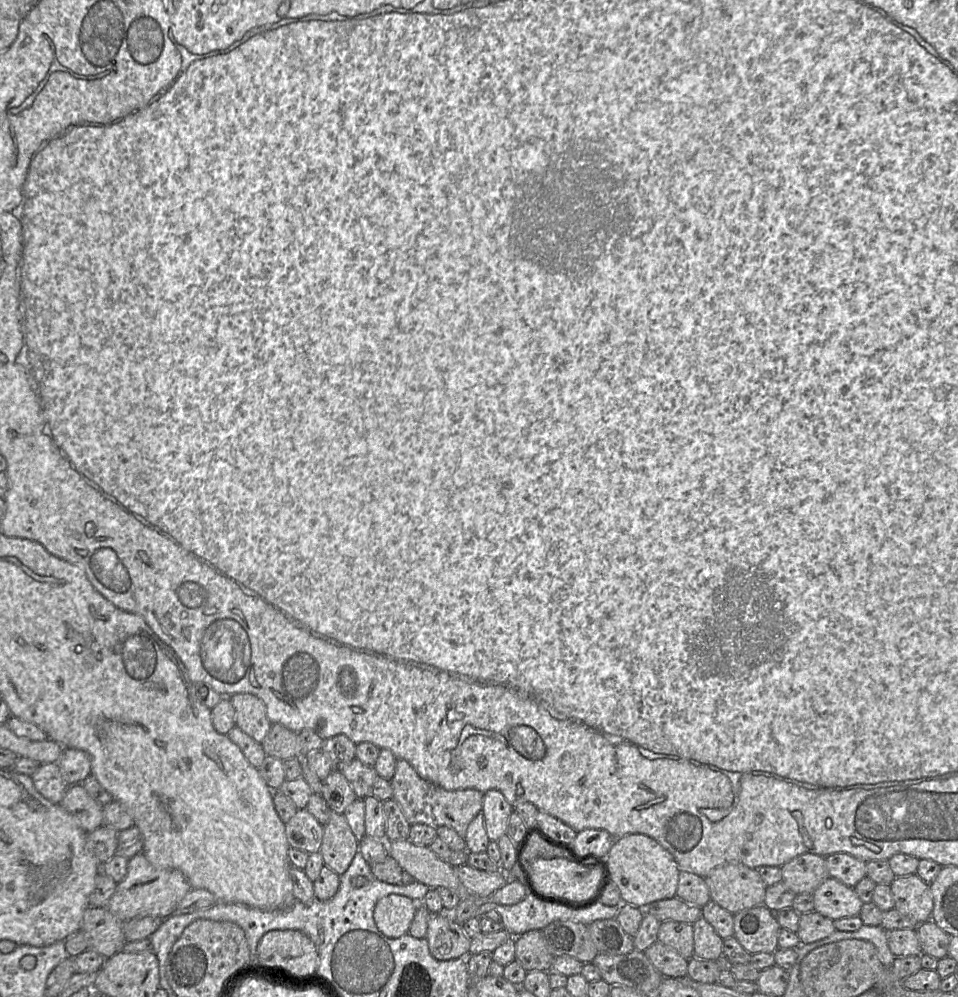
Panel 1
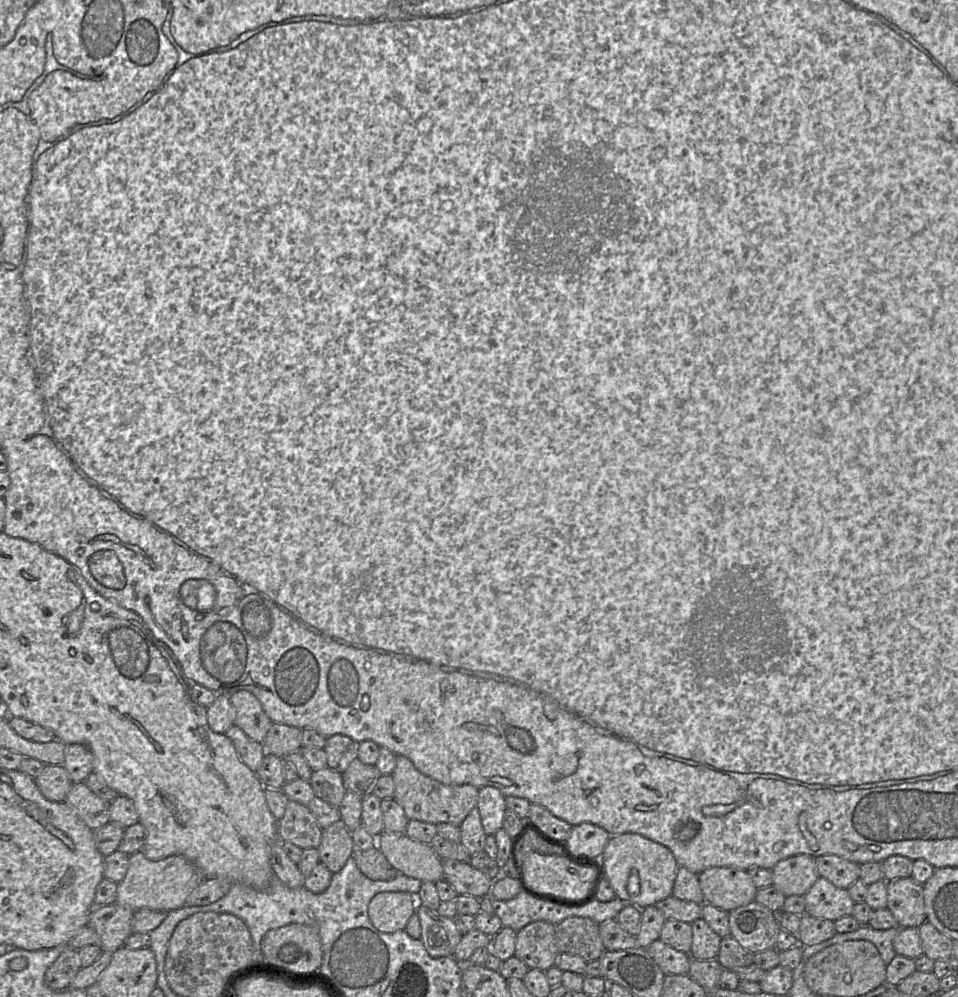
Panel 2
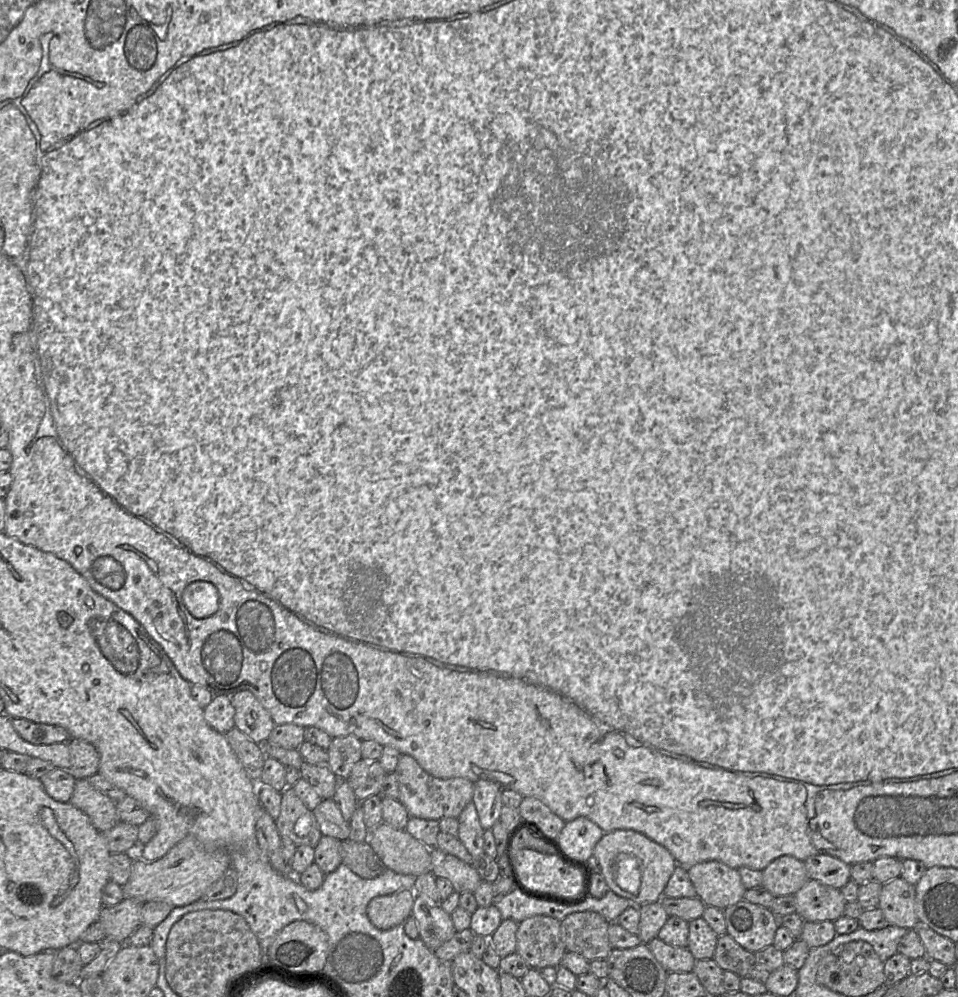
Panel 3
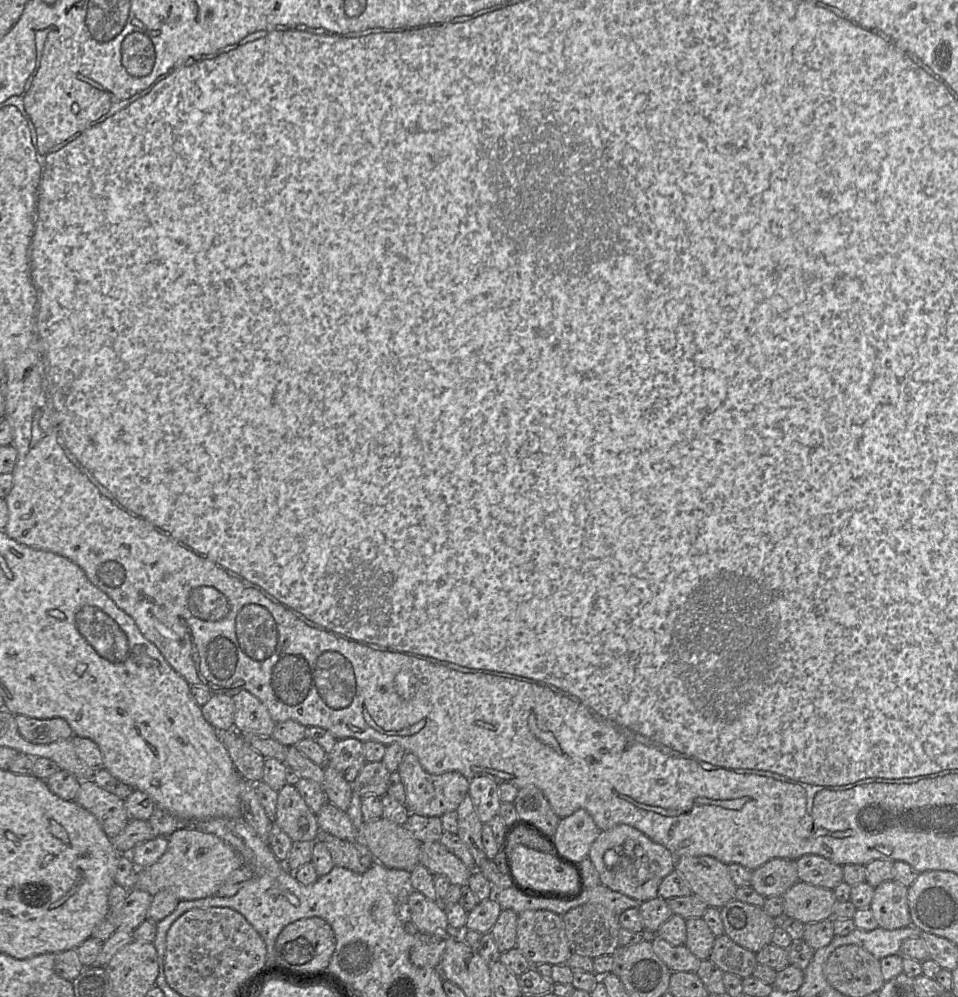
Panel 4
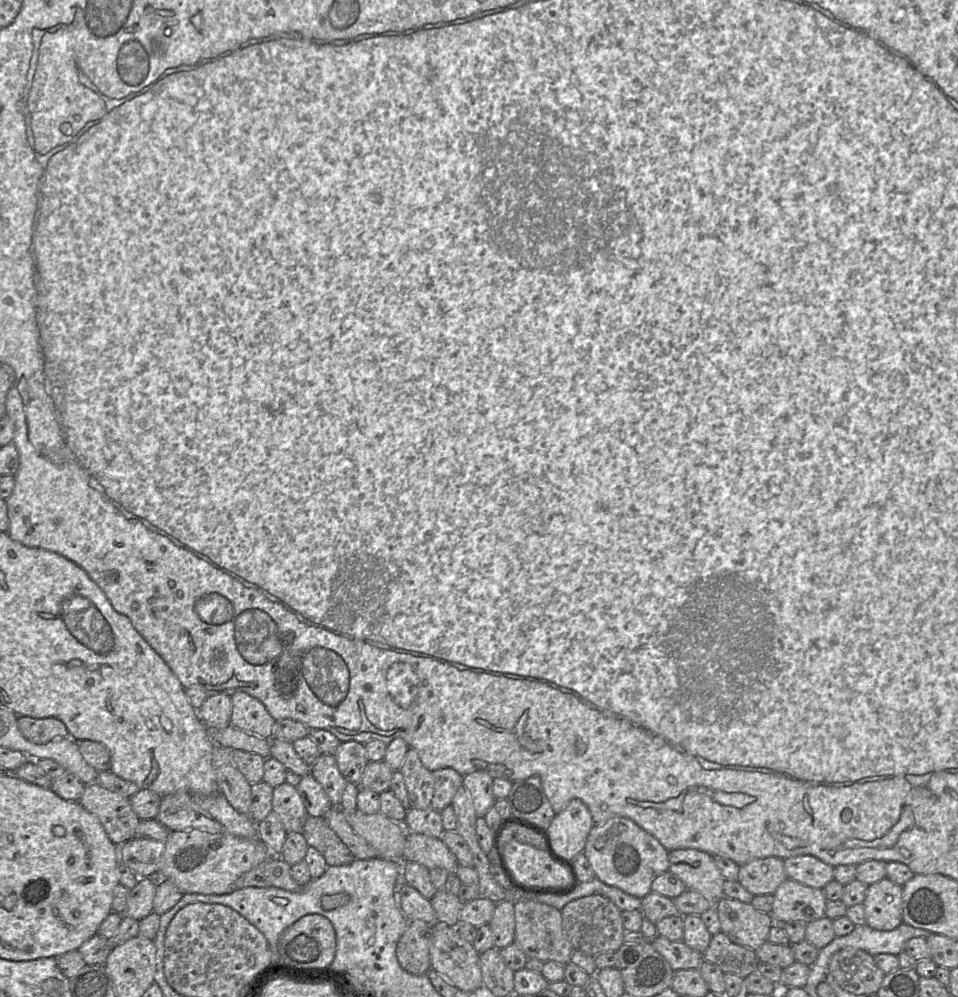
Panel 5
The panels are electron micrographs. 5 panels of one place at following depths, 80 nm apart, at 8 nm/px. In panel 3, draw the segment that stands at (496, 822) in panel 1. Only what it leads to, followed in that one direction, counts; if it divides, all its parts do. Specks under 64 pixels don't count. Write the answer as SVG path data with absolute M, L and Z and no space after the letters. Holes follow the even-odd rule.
M479 779L474 783L473 803L479 816L480 824L484 830L491 829L499 820L503 802L502 789L493 781Z

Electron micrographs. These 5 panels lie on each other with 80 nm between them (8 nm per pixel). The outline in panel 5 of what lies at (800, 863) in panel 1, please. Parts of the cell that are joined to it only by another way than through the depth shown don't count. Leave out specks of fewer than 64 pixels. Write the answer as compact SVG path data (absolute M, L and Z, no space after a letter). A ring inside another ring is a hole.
M778 857L754 859L740 865L737 879L754 896L773 895L785 880L784 862Z

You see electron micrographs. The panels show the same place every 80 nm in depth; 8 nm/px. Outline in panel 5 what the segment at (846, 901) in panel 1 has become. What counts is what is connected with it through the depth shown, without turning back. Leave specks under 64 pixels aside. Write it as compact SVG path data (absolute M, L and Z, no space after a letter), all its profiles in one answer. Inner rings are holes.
M787 879L773 893L771 916L776 924L786 924L792 921L810 923L825 916L827 899L822 889L806 886L797 881Z

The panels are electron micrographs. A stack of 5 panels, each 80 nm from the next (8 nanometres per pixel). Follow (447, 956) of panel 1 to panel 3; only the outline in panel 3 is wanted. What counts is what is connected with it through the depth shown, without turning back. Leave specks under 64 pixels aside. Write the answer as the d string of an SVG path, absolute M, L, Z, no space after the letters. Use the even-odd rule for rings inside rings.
M417 894L411 915L416 919L420 939L431 951L456 933L450 914L423 894Z

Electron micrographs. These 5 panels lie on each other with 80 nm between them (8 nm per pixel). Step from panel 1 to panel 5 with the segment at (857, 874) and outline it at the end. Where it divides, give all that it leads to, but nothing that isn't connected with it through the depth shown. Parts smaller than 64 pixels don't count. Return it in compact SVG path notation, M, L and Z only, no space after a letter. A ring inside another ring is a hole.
M811 855L783 859L787 879L823 889L834 880L834 867Z

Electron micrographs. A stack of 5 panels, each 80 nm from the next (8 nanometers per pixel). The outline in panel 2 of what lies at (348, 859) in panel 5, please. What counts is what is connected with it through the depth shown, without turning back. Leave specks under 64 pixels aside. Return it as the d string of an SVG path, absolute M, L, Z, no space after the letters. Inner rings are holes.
M377 846L366 850L354 848L352 857L362 874L373 881L392 880L399 874Z

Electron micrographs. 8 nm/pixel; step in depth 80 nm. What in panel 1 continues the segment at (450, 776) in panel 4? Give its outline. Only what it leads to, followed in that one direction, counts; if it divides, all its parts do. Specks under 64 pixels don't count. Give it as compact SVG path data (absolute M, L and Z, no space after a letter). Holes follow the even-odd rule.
M397 759L391 779L393 797L410 825L426 824L435 829L440 826L453 828L463 839L471 821L482 811L484 793L475 789L445 790L423 779L410 763Z

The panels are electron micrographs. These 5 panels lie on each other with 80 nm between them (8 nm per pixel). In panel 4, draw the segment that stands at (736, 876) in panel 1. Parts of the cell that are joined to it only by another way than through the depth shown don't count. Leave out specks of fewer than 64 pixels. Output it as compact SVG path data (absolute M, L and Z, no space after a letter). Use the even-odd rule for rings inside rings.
M682 856L676 859L675 870L683 877L692 894L704 901L708 907L721 909L735 899L735 885L728 866L711 856Z

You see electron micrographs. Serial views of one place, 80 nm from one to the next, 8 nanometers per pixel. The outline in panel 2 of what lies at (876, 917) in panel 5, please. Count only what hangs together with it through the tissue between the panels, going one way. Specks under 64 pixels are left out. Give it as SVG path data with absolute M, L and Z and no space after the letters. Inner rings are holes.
M912 877L887 881L887 909L901 928L918 928L927 920L923 884Z

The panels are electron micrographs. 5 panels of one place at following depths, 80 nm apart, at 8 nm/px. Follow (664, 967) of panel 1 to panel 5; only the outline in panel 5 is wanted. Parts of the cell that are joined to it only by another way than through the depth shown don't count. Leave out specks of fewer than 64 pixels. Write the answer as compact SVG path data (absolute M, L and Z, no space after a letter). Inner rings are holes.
M657 935L651 943L654 949L667 960L674 971L684 969L699 970L704 961L703 954L687 946L683 940L670 941Z

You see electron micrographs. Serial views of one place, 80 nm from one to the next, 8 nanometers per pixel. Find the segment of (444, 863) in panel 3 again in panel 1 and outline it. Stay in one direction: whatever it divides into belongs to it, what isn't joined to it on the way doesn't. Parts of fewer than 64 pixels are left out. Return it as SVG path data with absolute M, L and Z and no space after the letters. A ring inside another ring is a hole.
M468 864L454 868L461 883L475 897L487 898L508 882L508 874L502 870L486 872Z

